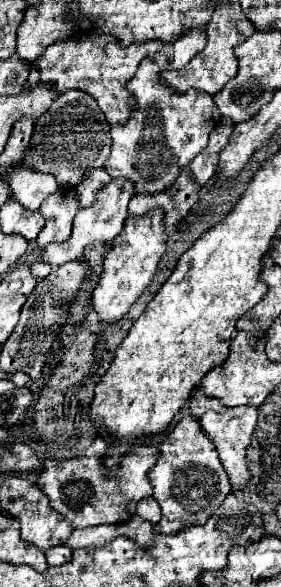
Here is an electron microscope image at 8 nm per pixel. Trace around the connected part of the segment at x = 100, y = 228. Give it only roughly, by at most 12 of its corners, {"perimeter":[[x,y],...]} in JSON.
{"perimeter":[[112,180],[76,212],[72,236],[38,260],[58,268],[124,228],[132,182]]}

